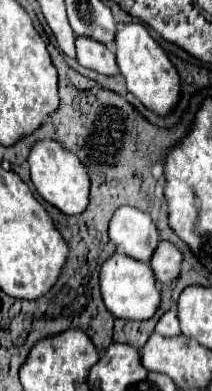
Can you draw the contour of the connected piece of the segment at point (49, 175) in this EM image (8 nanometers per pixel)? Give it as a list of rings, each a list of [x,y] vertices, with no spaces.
[[[42,139],[42,141],[34,143],[32,149],[30,149],[30,155],[28,155],[28,163],[30,163],[32,183],[34,183],[36,191],[48,203],[58,207],[66,215],[78,215],[86,209],[86,205],[88,205],[88,187],[90,187],[86,167],[80,163],[80,159],[72,151],[64,149],[62,143],[54,141],[54,139]]]

